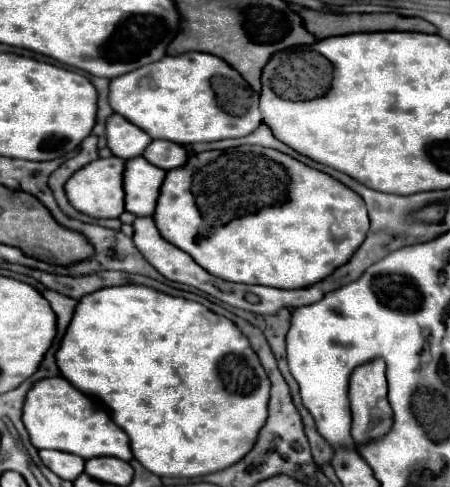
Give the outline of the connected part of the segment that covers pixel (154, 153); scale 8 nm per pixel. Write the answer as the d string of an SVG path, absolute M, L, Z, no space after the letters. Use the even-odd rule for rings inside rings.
M153 140L147 150L143 152L143 158L149 160L151 164L163 168L163 170L171 170L177 166L183 166L183 162L187 160L189 152L185 146L181 144L173 144L169 140Z

